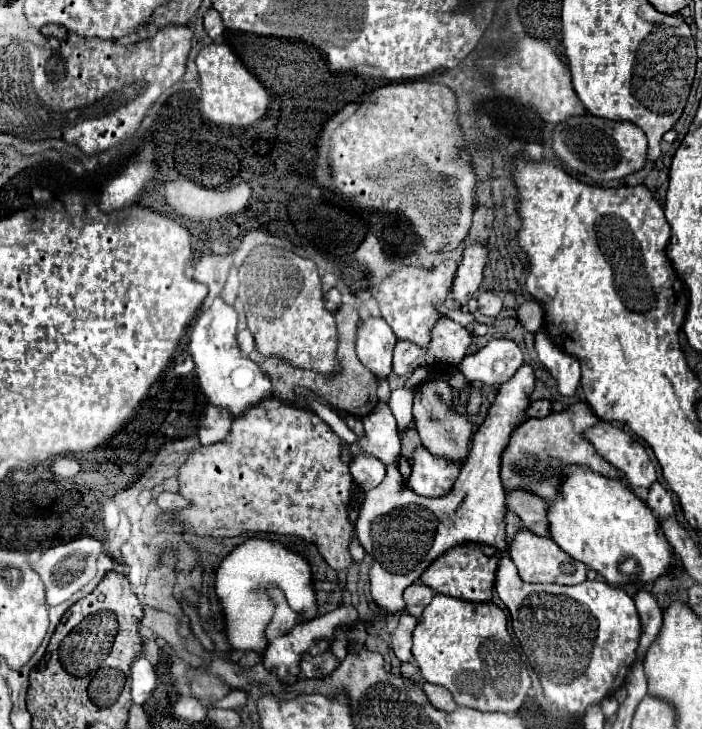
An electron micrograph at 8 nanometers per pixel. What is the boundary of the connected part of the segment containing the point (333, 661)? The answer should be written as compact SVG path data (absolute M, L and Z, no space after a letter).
M325 651L325 655L319 657L303 655L299 667L301 667L299 679L325 679L339 667L339 659L331 651Z

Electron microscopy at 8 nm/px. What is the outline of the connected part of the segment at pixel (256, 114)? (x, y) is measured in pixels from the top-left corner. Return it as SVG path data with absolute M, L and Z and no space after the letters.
M213 42L201 49L197 55L197 67L201 77L201 99L199 115L203 115L203 125L229 125L229 127L249 127L259 121L269 105L269 93L259 83L259 79L241 63L231 45L227 42Z

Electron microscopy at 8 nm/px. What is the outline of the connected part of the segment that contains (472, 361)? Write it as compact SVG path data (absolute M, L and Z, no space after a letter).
M493 339L481 351L467 355L459 365L459 371L475 381L499 387L503 381L515 375L523 365L521 349L509 339Z

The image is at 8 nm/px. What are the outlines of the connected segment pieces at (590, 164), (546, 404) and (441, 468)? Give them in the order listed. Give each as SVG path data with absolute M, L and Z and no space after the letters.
M593 115L573 117L557 123L553 133L553 149L559 163L573 175L585 175L593 181L623 179L641 171L647 163L647 137L633 123L617 123Z
M533 401L529 407L527 407L527 419L529 417L545 417L551 413L551 401Z
M419 447L413 455L413 473L409 477L409 487L423 497L443 497L451 491L459 469L461 467L457 463L437 459L425 447Z

